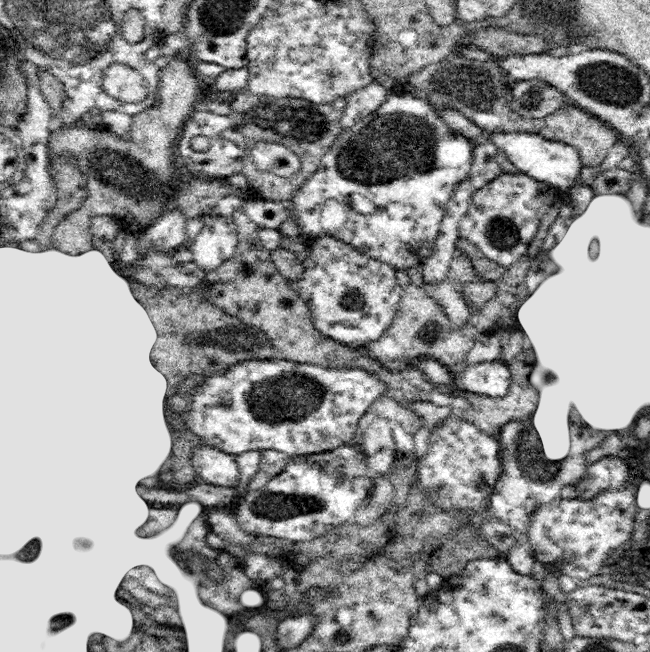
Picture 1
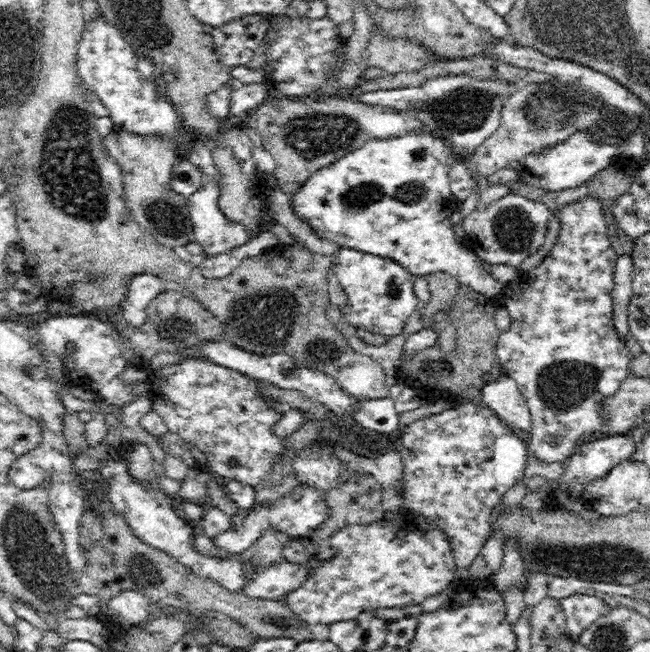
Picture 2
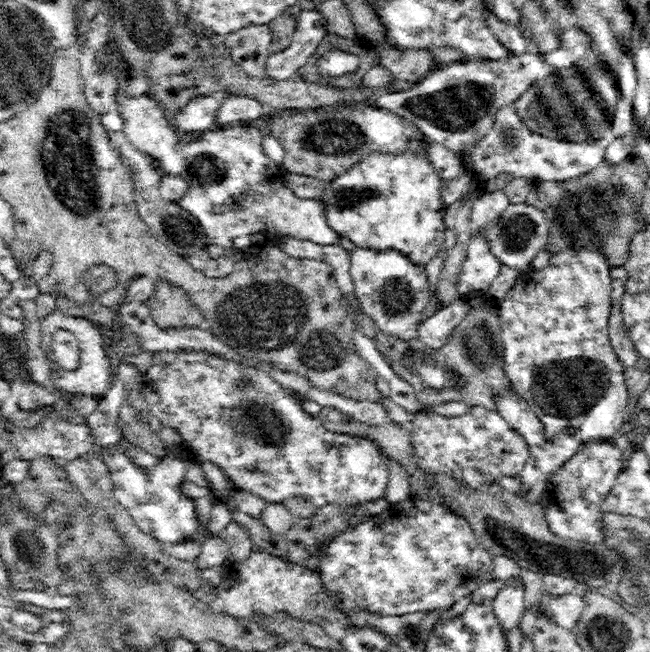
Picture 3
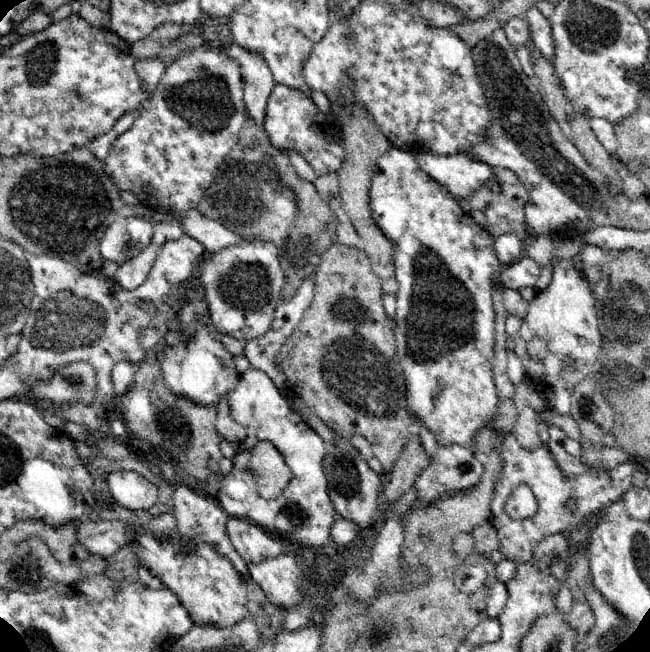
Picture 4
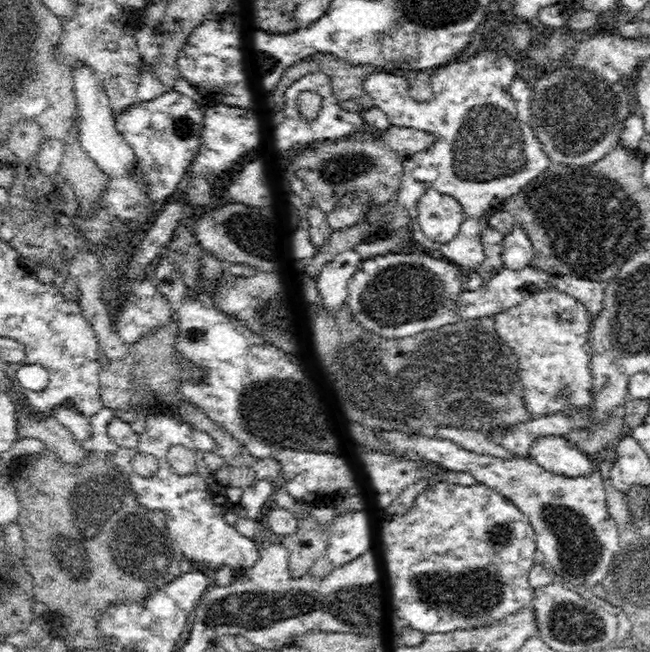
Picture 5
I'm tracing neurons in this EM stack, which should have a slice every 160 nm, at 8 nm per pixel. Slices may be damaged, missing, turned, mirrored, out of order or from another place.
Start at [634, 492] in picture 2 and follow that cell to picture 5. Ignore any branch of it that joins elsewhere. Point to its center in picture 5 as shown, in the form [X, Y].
[633, 469]

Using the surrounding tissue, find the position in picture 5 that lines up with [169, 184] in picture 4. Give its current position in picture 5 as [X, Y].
[525, 311]

